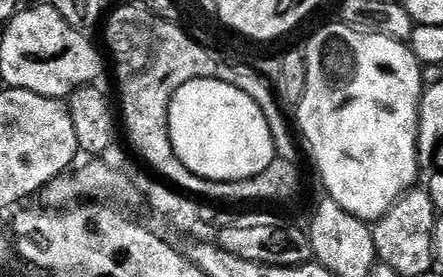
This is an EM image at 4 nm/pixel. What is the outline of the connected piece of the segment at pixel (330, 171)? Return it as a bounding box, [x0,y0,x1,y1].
[295,20,425,223]

